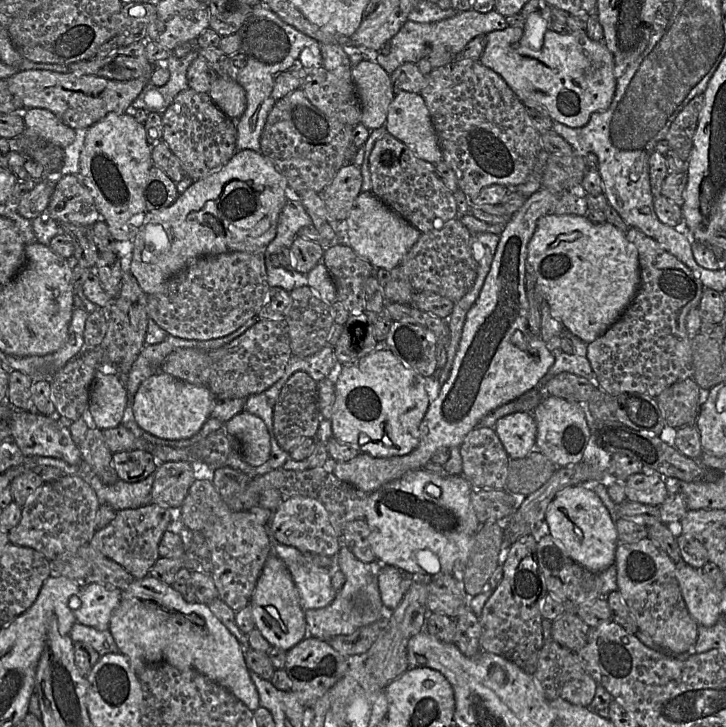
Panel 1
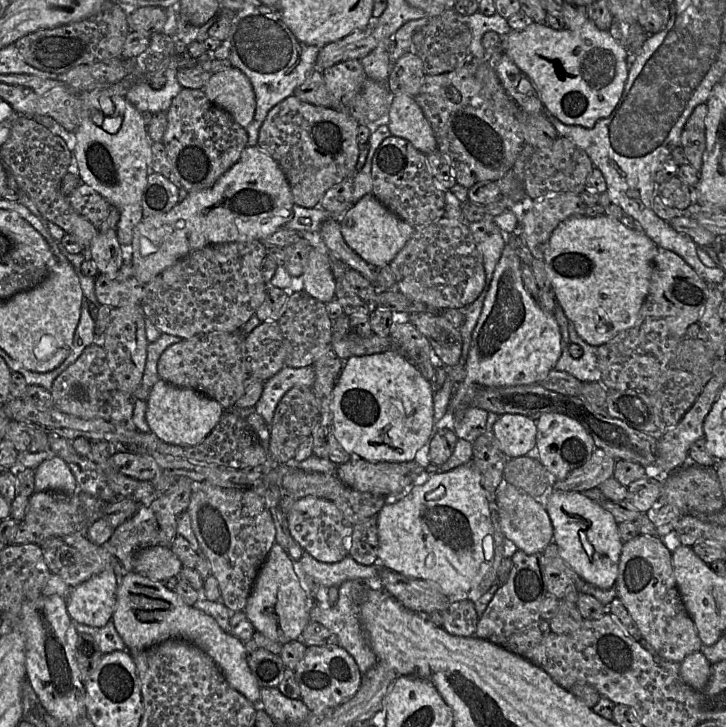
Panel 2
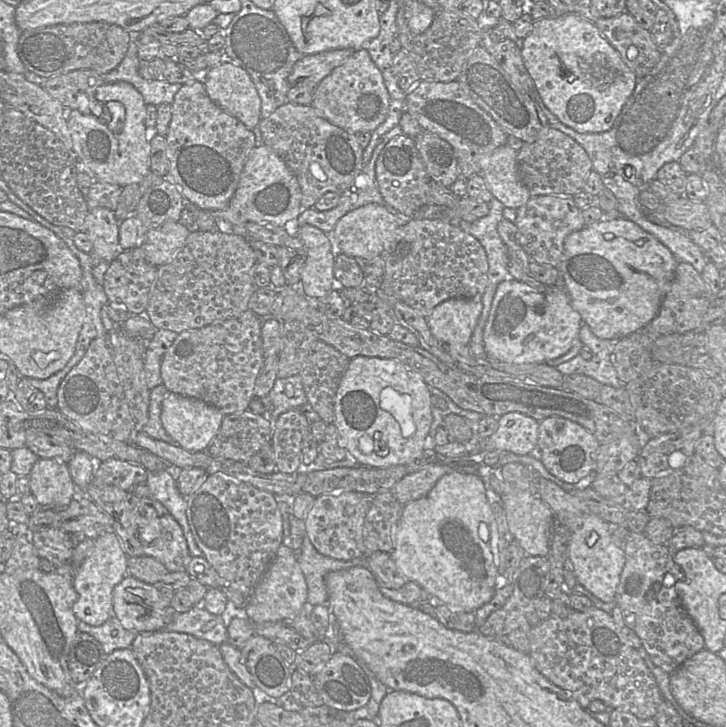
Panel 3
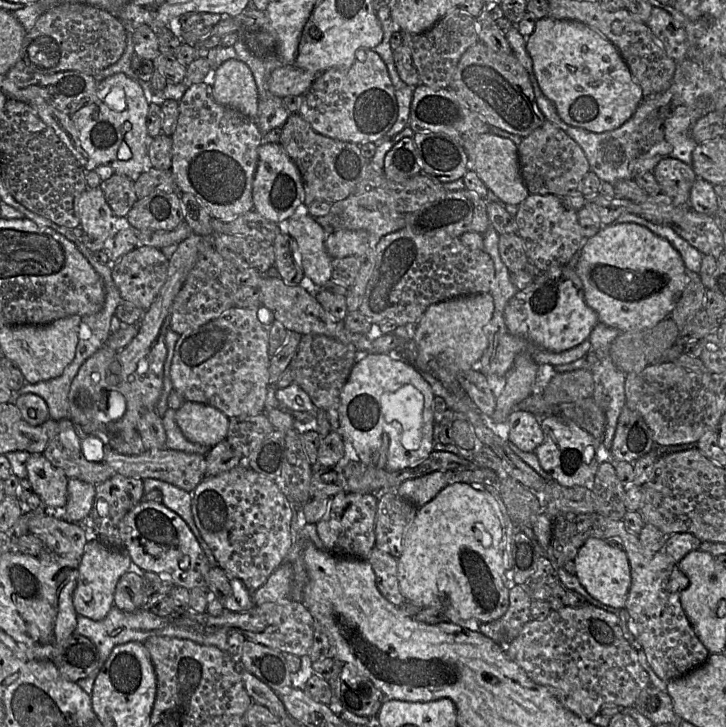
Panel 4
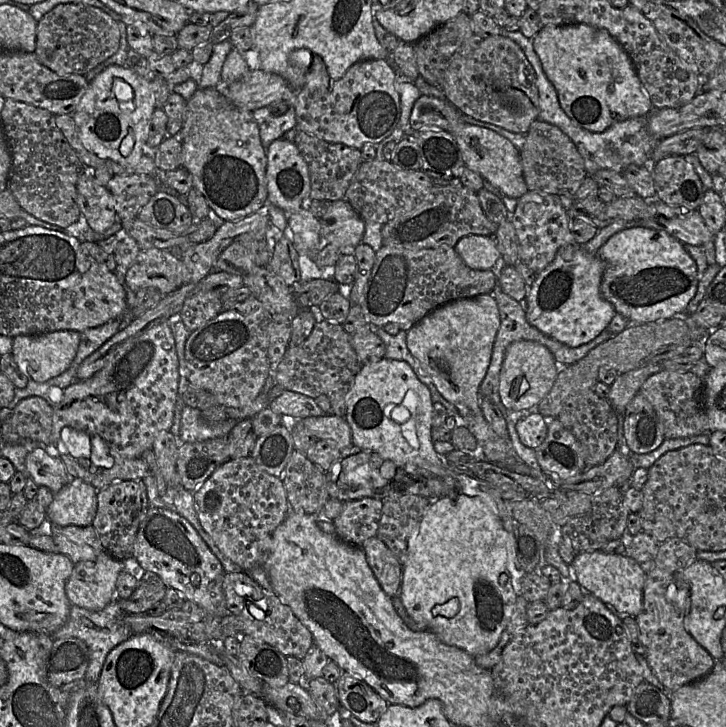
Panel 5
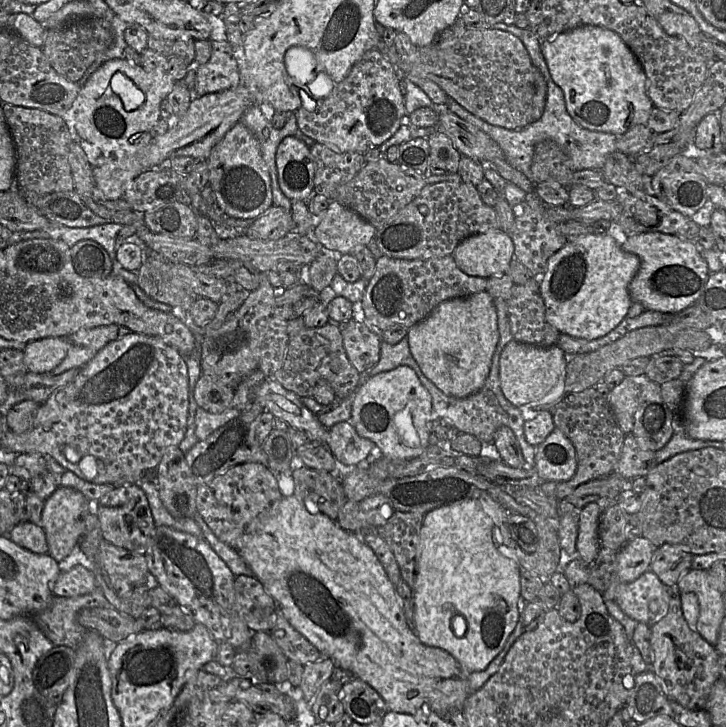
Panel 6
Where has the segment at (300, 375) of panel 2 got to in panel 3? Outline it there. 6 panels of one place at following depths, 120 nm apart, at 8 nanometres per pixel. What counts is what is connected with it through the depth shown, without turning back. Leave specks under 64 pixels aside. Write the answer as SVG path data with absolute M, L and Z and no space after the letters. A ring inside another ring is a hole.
M300 374L287 378L277 378L268 397L272 409L268 412L268 421L274 425L276 419L285 411L299 409L308 403Z

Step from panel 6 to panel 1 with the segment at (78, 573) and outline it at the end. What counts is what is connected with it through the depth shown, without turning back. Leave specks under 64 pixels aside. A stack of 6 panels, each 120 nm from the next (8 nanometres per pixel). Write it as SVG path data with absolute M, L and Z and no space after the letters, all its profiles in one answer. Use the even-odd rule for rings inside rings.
M90 583L70 597L69 607L77 622L100 631L107 630L121 594L122 591L113 585Z

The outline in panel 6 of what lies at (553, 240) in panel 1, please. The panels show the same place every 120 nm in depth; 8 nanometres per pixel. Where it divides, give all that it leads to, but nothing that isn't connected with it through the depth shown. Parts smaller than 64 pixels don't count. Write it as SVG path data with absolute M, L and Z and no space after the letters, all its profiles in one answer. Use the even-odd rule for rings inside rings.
M661 232L622 236L619 241L624 251L640 259L640 267L629 284L632 302L642 304L645 310L673 315L697 303L710 272L694 241Z

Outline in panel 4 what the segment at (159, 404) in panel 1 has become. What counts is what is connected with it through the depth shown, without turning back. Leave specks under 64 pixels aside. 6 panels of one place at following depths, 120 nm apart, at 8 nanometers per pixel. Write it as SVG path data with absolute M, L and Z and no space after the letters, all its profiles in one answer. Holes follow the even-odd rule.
M185 400L176 410L175 420L187 439L210 447L225 440L228 432L229 418L203 403Z

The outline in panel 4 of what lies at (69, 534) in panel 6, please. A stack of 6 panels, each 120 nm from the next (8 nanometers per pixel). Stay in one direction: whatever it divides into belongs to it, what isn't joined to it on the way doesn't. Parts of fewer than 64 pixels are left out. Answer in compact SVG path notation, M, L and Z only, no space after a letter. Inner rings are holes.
M70 478L67 492L67 504L59 515L68 522L84 522L89 517L94 505L95 485Z

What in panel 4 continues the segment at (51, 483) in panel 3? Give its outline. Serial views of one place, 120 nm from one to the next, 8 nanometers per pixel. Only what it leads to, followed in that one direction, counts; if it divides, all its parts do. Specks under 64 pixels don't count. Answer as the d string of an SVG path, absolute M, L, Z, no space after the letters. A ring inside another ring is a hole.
M33 453L26 461L28 479L38 494L46 512L61 511L68 500L68 480L64 471L54 466L43 453Z

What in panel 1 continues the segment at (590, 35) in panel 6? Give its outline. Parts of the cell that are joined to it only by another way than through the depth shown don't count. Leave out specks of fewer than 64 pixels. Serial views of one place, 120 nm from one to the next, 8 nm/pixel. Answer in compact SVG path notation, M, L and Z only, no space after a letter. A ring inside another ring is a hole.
M508 26L486 34L487 43L480 62L499 74L521 100L534 100L542 105L554 121L572 128L585 126L595 112L606 111L615 94L616 75L613 54L603 41L593 41L586 31L559 34L547 30L540 49L532 49L522 43L524 30L517 26Z

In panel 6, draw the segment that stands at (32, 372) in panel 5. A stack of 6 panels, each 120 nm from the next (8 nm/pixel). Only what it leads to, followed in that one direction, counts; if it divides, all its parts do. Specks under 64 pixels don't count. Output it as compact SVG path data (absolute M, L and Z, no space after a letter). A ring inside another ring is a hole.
M46 337L26 344L24 363L29 372L47 373L61 363L68 351L66 337Z

